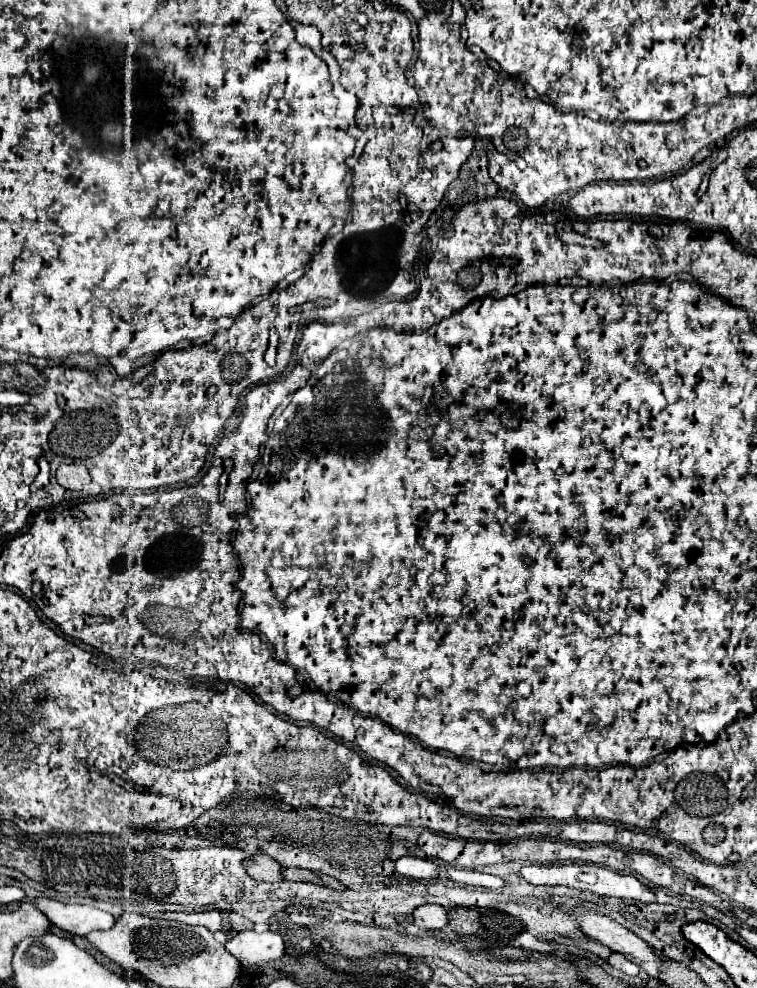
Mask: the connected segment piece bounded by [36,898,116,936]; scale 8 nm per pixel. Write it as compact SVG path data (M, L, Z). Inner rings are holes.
M38 898L36 904L54 926L78 936L86 936L94 930L110 930L116 922L112 914L98 910L94 906L64 904L48 898Z

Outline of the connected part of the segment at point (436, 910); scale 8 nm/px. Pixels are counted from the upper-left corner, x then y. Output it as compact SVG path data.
M424 904L424 906L418 906L414 910L412 918L414 918L414 924L420 930L438 932L438 930L442 930L442 928L448 926L448 912L440 904Z

